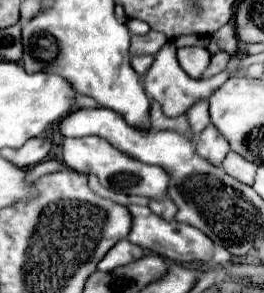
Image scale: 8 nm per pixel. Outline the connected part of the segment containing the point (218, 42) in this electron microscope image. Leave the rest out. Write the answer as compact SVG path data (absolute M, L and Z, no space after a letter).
M228 22L220 30L209 37L209 50L211 50L211 52L223 50L231 55L236 52L237 39L233 22Z

